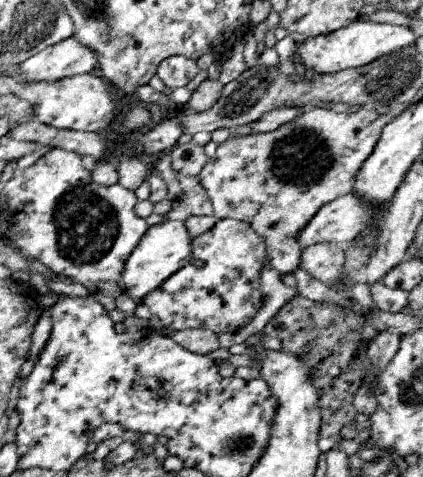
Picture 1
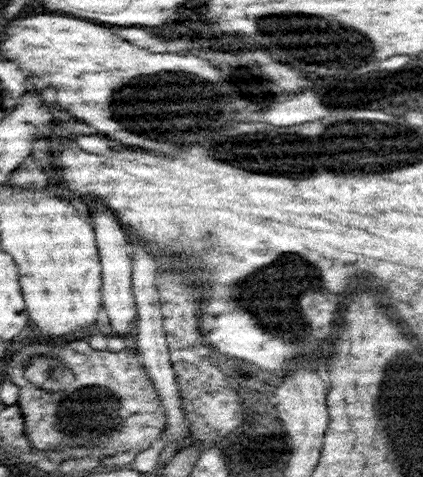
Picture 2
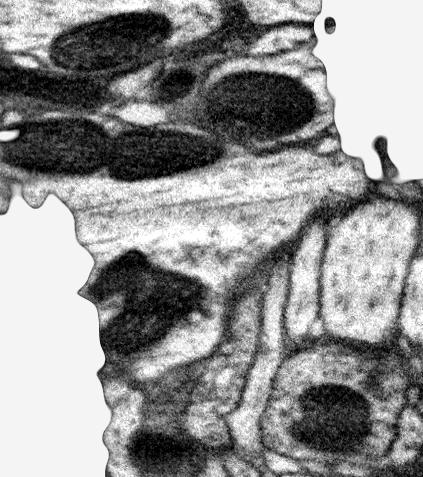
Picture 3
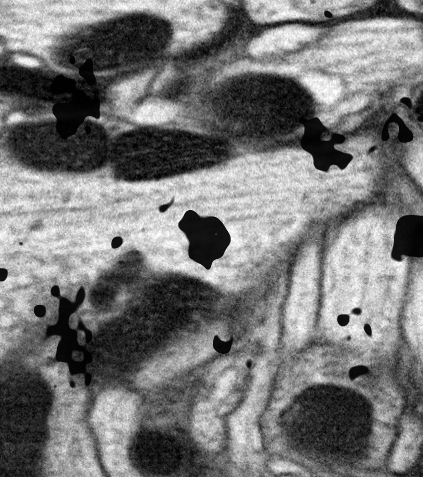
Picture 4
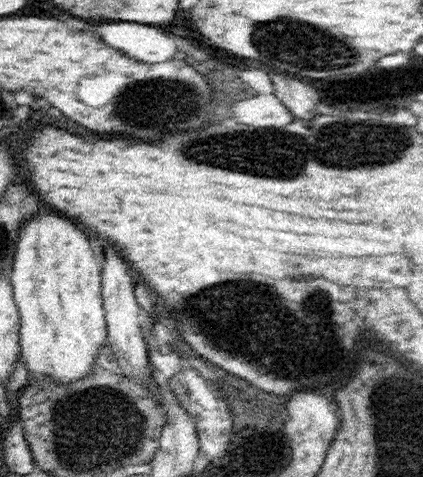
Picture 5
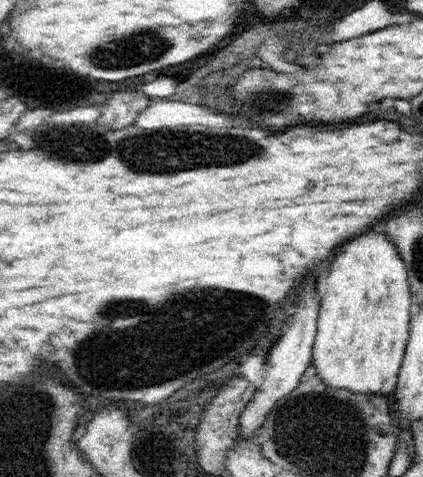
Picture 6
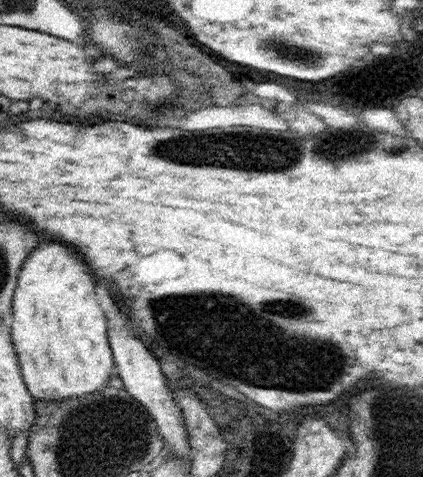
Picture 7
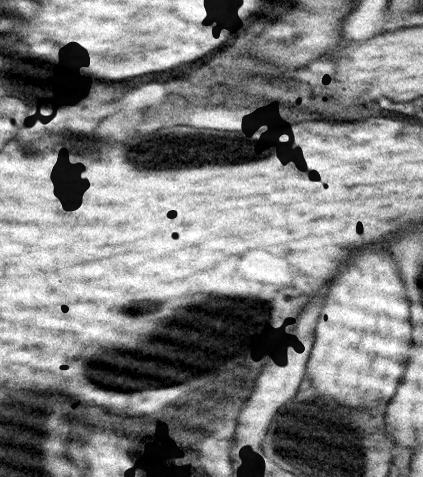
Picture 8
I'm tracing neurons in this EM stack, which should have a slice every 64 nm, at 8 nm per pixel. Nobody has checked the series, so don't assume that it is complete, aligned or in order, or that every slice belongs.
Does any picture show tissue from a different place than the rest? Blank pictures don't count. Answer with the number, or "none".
1

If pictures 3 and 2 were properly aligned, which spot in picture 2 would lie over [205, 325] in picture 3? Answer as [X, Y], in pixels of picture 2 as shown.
[217, 325]

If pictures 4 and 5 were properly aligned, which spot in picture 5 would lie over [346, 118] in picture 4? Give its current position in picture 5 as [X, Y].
[76, 118]

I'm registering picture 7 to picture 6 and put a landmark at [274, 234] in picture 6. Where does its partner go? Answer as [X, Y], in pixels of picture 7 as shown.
[148, 234]

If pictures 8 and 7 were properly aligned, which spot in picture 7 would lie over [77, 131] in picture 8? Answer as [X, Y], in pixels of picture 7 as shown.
[345, 131]

